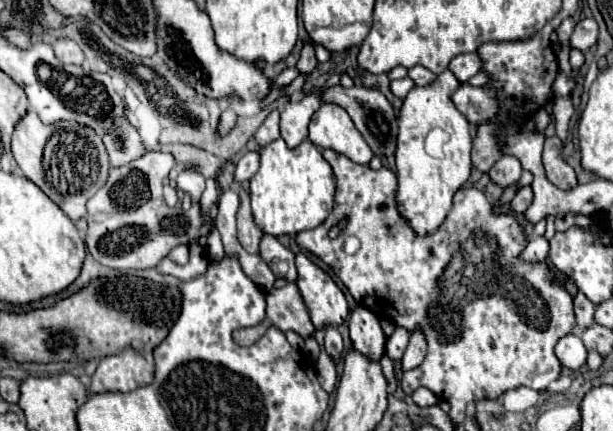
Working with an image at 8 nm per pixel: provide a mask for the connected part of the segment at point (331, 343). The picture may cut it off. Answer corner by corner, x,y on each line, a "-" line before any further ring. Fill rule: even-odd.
327,327
327,331
325,331
325,349
327,349
327,353
331,355
333,361
341,359
341,355
343,355
343,339
341,339
337,327

